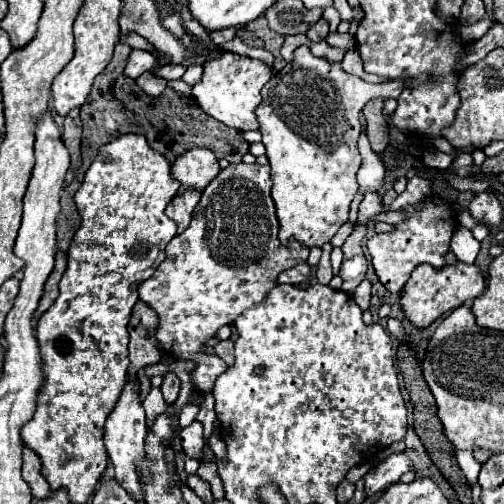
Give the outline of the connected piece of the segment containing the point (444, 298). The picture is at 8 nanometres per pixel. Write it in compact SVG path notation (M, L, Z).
M460 260L452 266L442 266L442 268L434 268L430 264L420 264L420 266L416 266L410 280L406 282L400 302L402 302L402 310L404 310L406 318L414 326L424 328L424 326L432 324L436 318L440 318L442 314L484 294L484 290L486 290L486 276L478 264L464 264Z

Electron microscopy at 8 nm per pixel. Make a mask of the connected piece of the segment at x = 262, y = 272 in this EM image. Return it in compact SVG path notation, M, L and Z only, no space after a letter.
M240 162L224 168L202 192L188 230L168 242L166 260L138 288L140 300L158 314L160 348L170 350L178 362L196 362L190 372L194 390L212 390L214 380L228 368L222 358L202 350L206 342L244 310L264 302L268 292L278 286L280 272L308 258L302 242L290 240L288 246L282 246L278 240L280 224L270 190L270 166Z

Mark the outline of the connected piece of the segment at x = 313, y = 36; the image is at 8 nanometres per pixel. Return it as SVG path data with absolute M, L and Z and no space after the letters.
M318 20L316 24L310 26L310 30L306 32L306 36L308 36L312 42L324 40L324 38L328 36L328 22L326 22L326 20Z

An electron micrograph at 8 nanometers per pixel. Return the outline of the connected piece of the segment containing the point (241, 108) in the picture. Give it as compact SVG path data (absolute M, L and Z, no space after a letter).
M224 54L204 64L202 80L192 88L192 96L202 106L202 110L206 110L206 114L224 122L226 126L236 130L260 130L256 108L262 102L260 90L268 80L270 80L270 66L266 66L262 60Z

